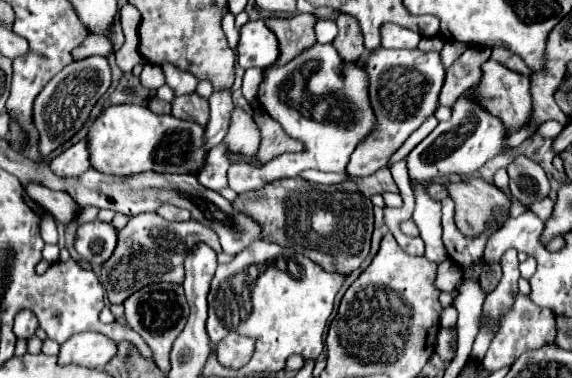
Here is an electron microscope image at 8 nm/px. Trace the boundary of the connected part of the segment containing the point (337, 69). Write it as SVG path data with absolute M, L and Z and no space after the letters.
M314 44L286 66L266 68L258 100L288 135L304 143L304 152L280 154L264 166L232 164L228 170L228 182L238 194L260 190L276 180L294 178L308 168L342 172L352 150L376 128L376 116L368 100L366 66L360 60L344 62L332 44Z

